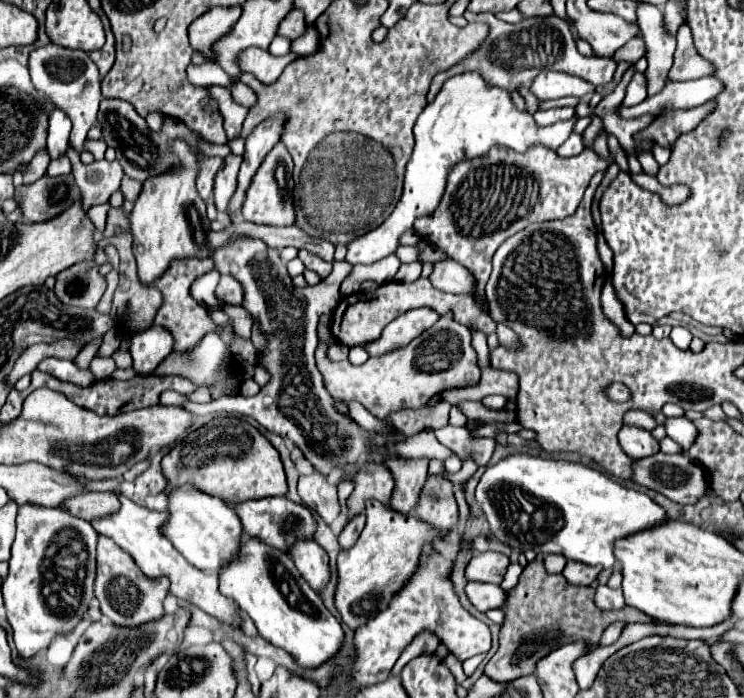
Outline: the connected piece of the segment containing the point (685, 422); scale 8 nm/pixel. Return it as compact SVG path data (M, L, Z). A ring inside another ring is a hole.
M667 417L663 427L667 431L667 437L671 437L675 443L681 443L683 451L687 451L697 437L697 429L687 417Z

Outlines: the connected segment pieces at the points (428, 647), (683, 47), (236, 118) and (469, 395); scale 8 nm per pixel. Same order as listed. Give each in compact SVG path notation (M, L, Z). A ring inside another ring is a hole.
M421 631L421 635L415 635L415 639L409 643L409 647L401 653L401 657L397 659L397 663L393 665L391 675L399 675L401 669L405 667L405 663L409 663L409 659L421 655L421 653L435 653L439 645L437 635L431 635L431 631Z
M683 21L677 31L677 51L675 51L675 63L669 71L669 79L689 81L711 75L711 71L713 71L711 63L697 55L691 39L691 27L687 25L687 21Z
M209 85L209 93L211 93L213 99L217 99L217 103L219 103L219 111L221 111L221 115L223 115L223 127L225 127L225 131L227 131L227 137L229 137L229 139L239 137L243 119L245 119L245 115L247 115L247 109L233 101L231 91L229 91L227 87Z
M473 333L473 349L477 351L477 363L481 369L481 381L477 387L463 387L463 389L449 389L449 391L441 391L441 399L457 405L459 401L471 399L471 401L481 401L485 395L491 393L499 393L505 395L507 399L515 399L517 396L517 387L519 384L518 377L515 373L507 373L501 369L493 369L491 363L487 361L487 341L485 335L481 333Z

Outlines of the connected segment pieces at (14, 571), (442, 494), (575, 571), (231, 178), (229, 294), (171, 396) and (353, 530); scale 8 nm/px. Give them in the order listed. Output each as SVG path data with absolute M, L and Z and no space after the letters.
M33 503L21 505L17 513L17 537L11 547L9 575L3 583L3 599L7 609L7 619L13 627L13 641L21 657L31 657L39 649L49 647L53 635L73 631L73 627L85 615L89 601L93 599L93 581L95 581L95 545L97 531L85 519L69 515L61 507L33 507Z
M443 473L429 477L425 487L421 489L421 499L417 501L417 507L413 509L413 515L419 519L425 519L427 523L439 527L439 529L449 529L451 533L445 537L445 541L459 543L459 533L457 533L457 503L453 497L453 483L445 479Z
M567 561L565 569L563 569L563 575L573 585L591 585L597 579L599 571L601 571L599 567L589 567L589 565L583 565L583 563Z
M227 155L223 159L223 167L221 171L217 171L215 175L215 189L213 189L213 197L215 197L215 207L219 213L227 211L229 199L233 197L235 189L237 189L237 173L239 173L239 165L242 163L242 156Z
M223 275L217 285L217 299L227 305L241 305L243 299L241 283L237 283L231 275Z
M163 391L159 399L161 399L161 405L187 405L189 403L189 399L177 391Z
M365 513L355 515L353 519L349 519L349 521L345 523L343 531L339 533L339 545L341 545L341 549L349 549L349 547L355 545L359 533L363 531L363 525L365 525Z

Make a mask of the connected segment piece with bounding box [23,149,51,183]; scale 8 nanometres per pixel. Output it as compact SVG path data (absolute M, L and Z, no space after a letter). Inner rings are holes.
M41 149L37 151L37 155L31 159L31 165L29 165L29 171L25 169L25 175L23 175L23 181L25 183L31 183L31 181L37 181L39 177L45 175L45 169L49 165L51 157L49 157L49 151L47 149Z

